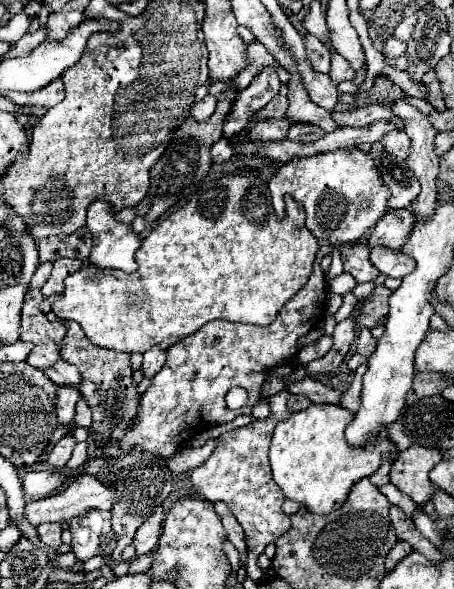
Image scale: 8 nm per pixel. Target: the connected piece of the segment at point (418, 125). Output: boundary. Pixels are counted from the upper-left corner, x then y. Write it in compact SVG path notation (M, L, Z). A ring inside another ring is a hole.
M402 97L402 99L398 99L398 101L394 101L392 103L392 111L404 121L404 131L406 131L406 135L410 137L410 141L412 141L412 145L410 145L410 151L408 151L408 157L406 157L406 163L408 163L408 167L412 169L412 173L416 175L416 179L420 181L420 185L422 185L422 193L418 195L418 199L412 203L412 211L416 213L416 215L426 215L428 211L432 211L432 203L436 201L436 177L438 177L438 155L434 153L434 137L436 137L436 129L432 127L432 123L430 123L430 119L428 119L428 115L424 115L424 113L420 113L416 107L412 107L408 101L406 101L406 97Z

